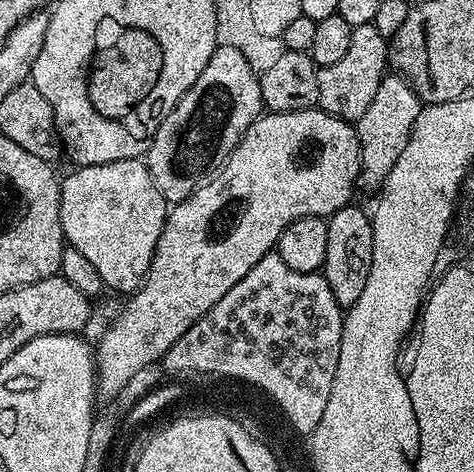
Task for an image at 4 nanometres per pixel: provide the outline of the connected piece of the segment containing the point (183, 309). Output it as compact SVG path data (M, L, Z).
M319 107L307 108L301 112L268 112L261 115L259 120L248 127L236 149L228 155L228 163L211 180L206 181L201 188L194 190L194 194L190 194L184 200L171 205L166 222L162 226L162 234L158 238L156 249L152 255L150 270L144 276L144 283L125 299L128 301L125 302L124 309L117 314L116 321L105 330L100 345L98 343L95 345L96 387L99 395L101 397L118 395L127 386L128 380L134 379L147 364L152 364L155 360L156 363L163 361L164 355L170 350L170 346L174 346L174 342L178 342L178 338L182 338L182 334L186 334L186 330L190 330L190 326L194 326L194 322L198 322L198 318L202 318L202 314L206 314L206 310L210 310L210 306L214 306L214 302L218 302L218 298L222 298L222 294L226 294L226 290L230 290L230 286L242 282L242 278L246 278L246 274L250 274L250 270L255 264L267 252L275 249L282 230L286 230L286 226L290 226L290 222L307 216L327 218L334 215L340 208L349 207L351 200L348 199L351 198L352 191L357 191L359 178L360 143L355 127L349 121L339 120L338 117L330 115Z

